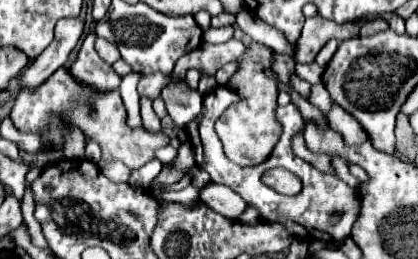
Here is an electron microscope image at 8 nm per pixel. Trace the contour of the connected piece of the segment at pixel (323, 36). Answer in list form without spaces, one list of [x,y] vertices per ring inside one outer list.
[[[310,17],[304,23],[302,35],[298,39],[298,47],[296,47],[296,61],[298,63],[314,63],[316,53],[322,49],[322,45],[328,39],[336,39],[336,41],[344,41],[350,37],[358,35],[360,25],[358,23],[344,23],[338,25],[334,21],[322,19],[322,17]]]

